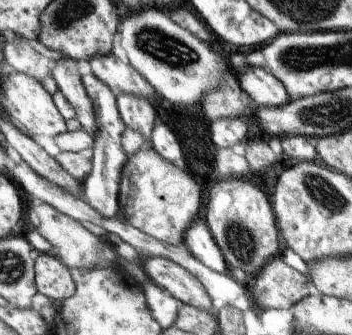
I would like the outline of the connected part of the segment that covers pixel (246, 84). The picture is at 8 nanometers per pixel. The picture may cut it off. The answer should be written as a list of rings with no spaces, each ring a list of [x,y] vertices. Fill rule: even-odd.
[[[245,64],[239,68],[237,78],[240,88],[256,102],[257,108],[279,108],[293,102],[285,84],[261,66]]]

